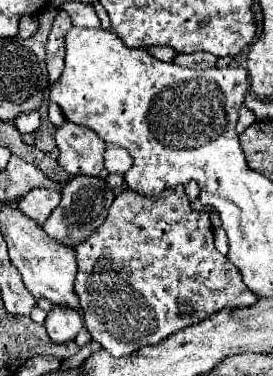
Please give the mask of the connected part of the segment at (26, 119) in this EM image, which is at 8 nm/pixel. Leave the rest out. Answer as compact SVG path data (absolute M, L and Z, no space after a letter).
M33 110L28 113L22 113L17 118L17 127L27 127L30 133L36 132L41 124L41 117L38 110Z

